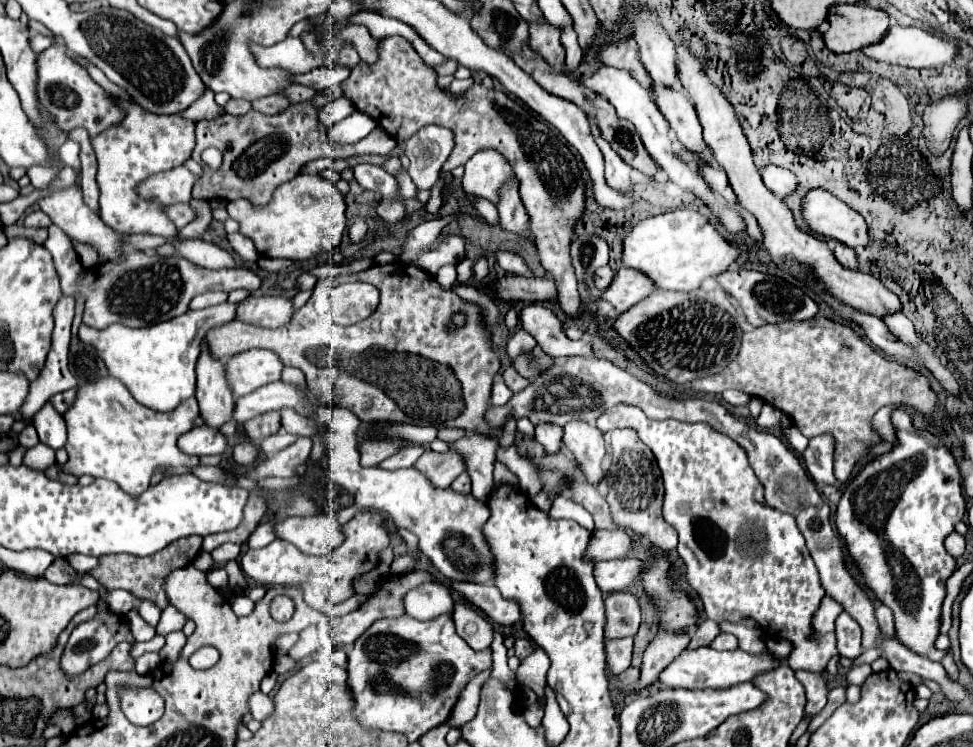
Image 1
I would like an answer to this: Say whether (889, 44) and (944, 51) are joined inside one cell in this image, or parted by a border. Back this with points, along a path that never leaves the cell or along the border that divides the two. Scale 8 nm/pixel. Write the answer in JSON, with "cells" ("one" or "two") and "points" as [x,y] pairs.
{"cells":"one","points":[[916,47]]}

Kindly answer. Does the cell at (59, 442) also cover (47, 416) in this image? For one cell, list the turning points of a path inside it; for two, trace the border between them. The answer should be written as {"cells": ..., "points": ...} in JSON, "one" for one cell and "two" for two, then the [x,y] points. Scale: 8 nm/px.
{"cells":"one","points":[[55,423]]}

